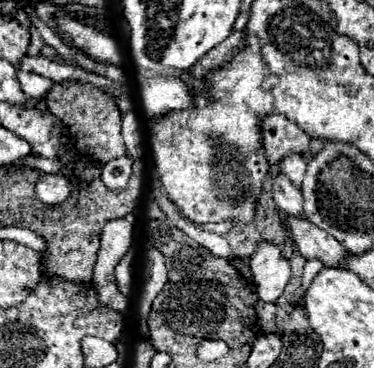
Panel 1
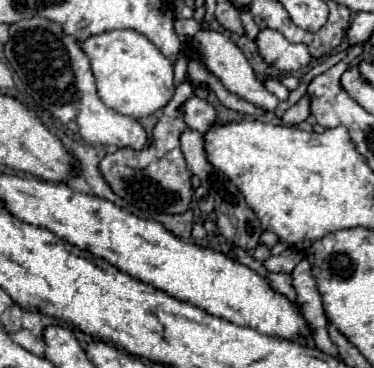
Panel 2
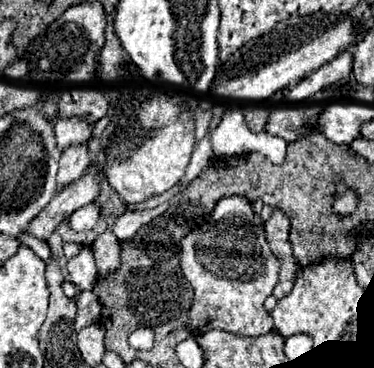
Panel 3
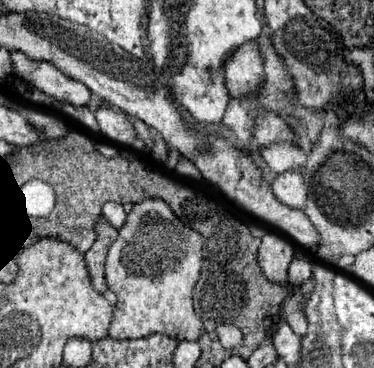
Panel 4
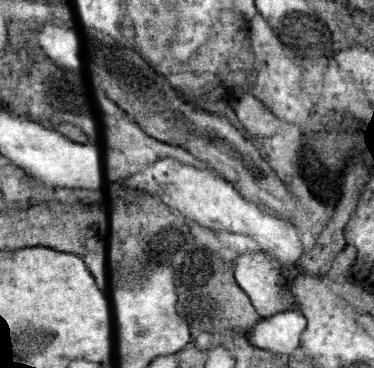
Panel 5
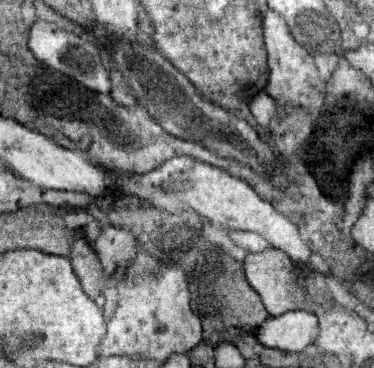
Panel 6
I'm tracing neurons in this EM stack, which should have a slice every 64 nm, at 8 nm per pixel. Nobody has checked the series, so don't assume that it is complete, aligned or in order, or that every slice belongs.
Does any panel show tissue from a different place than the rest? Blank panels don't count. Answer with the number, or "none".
2

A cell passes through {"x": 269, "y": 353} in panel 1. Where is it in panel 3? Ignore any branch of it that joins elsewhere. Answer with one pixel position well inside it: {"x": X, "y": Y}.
{"x": 90, "y": 342}

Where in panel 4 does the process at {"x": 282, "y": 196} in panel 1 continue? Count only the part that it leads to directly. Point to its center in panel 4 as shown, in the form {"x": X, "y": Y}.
{"x": 289, "y": 188}

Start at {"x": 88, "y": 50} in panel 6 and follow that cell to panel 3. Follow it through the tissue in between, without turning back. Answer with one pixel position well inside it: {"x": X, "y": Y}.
{"x": 334, "y": 72}

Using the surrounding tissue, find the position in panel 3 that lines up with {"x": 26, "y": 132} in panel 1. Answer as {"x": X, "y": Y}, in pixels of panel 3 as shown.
{"x": 368, "y": 117}

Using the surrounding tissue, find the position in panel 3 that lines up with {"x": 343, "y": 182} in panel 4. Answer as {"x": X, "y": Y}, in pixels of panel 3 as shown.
{"x": 23, "y": 148}

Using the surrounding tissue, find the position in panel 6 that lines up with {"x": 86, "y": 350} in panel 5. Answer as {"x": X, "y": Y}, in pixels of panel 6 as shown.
{"x": 70, "y": 353}

